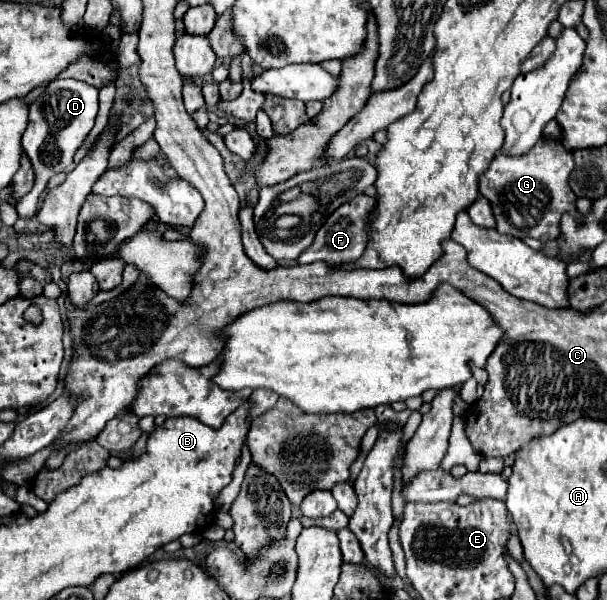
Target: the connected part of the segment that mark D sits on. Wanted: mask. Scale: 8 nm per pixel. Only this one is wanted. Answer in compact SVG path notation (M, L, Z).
M56 79L46 87L46 91L36 101L32 101L30 123L22 135L22 149L34 167L36 185L28 195L24 195L16 203L18 217L32 219L36 215L38 197L46 189L48 179L72 165L76 149L84 143L86 135L94 127L96 113L98 113L98 89L86 81L76 79Z

